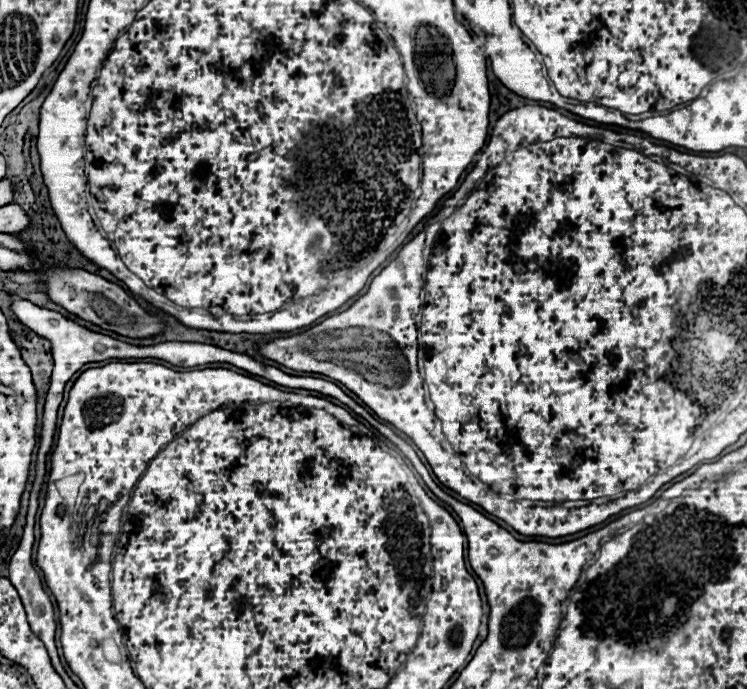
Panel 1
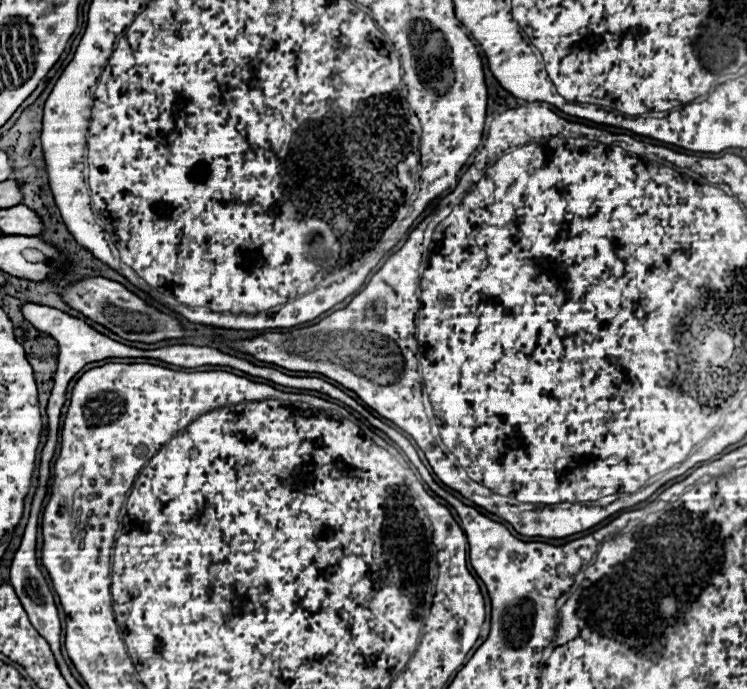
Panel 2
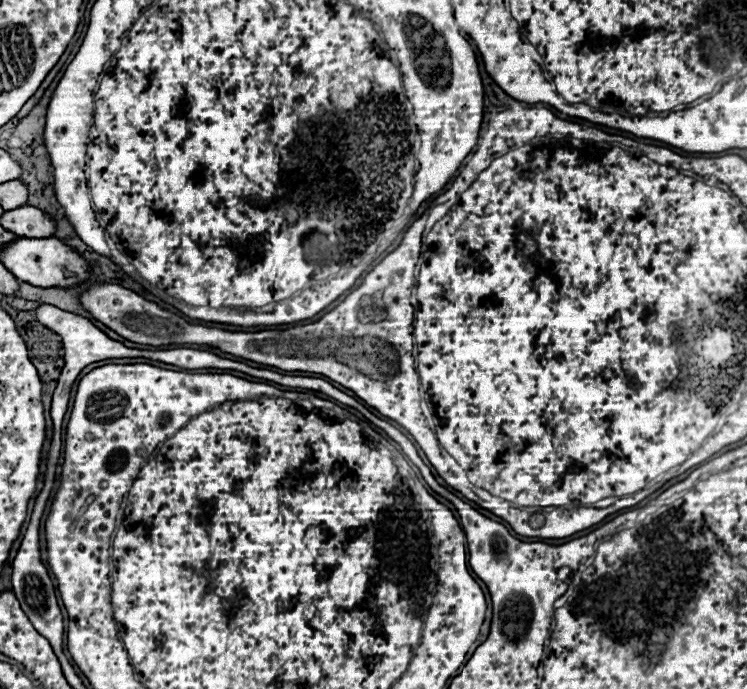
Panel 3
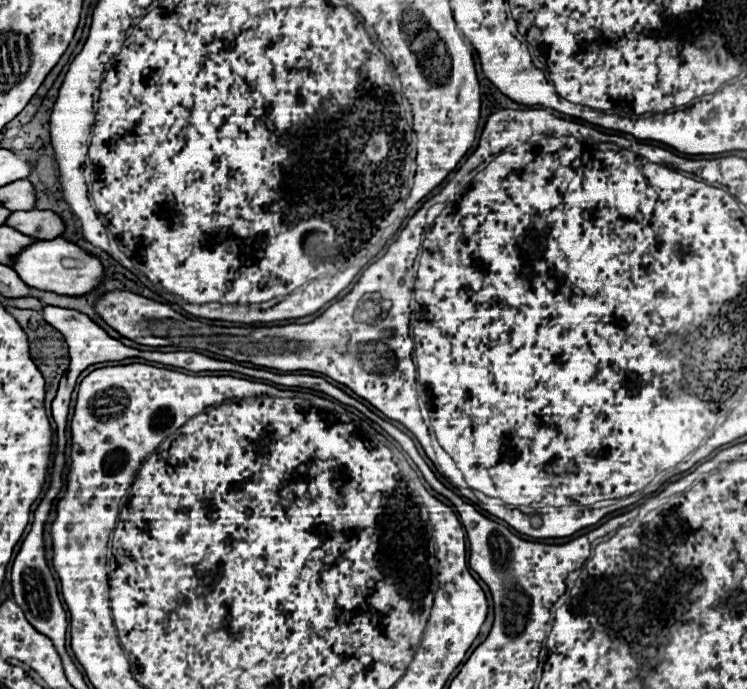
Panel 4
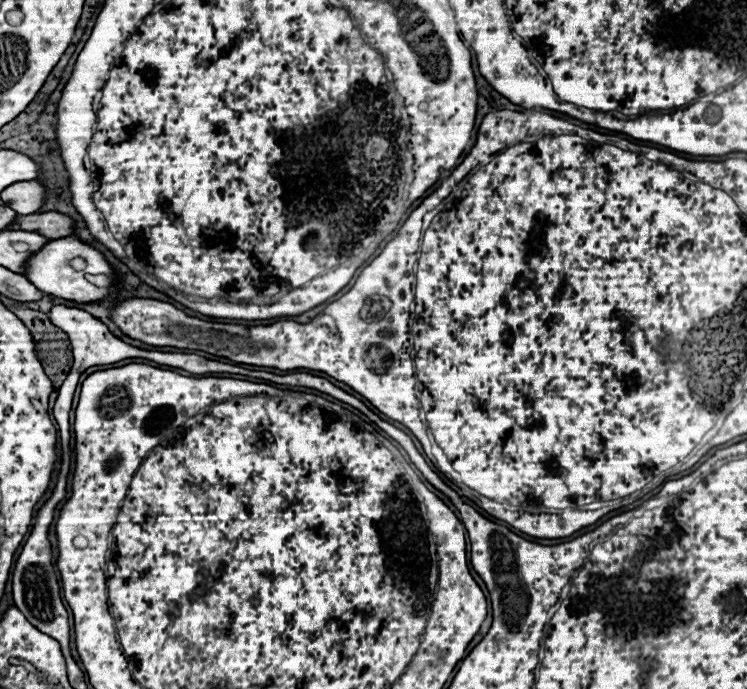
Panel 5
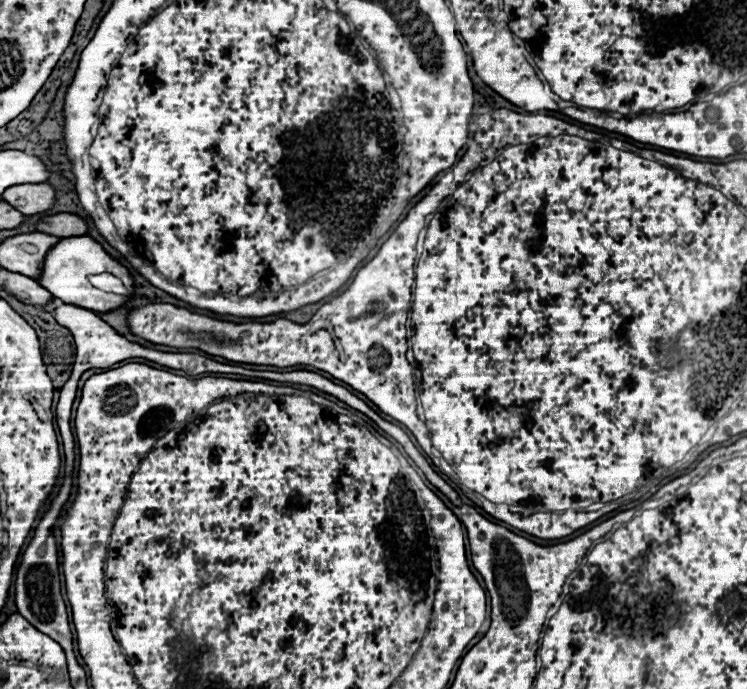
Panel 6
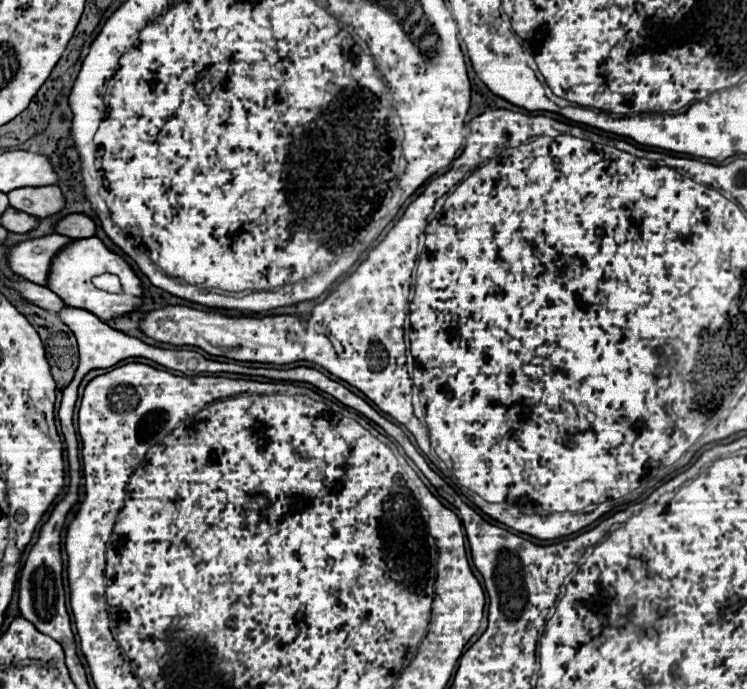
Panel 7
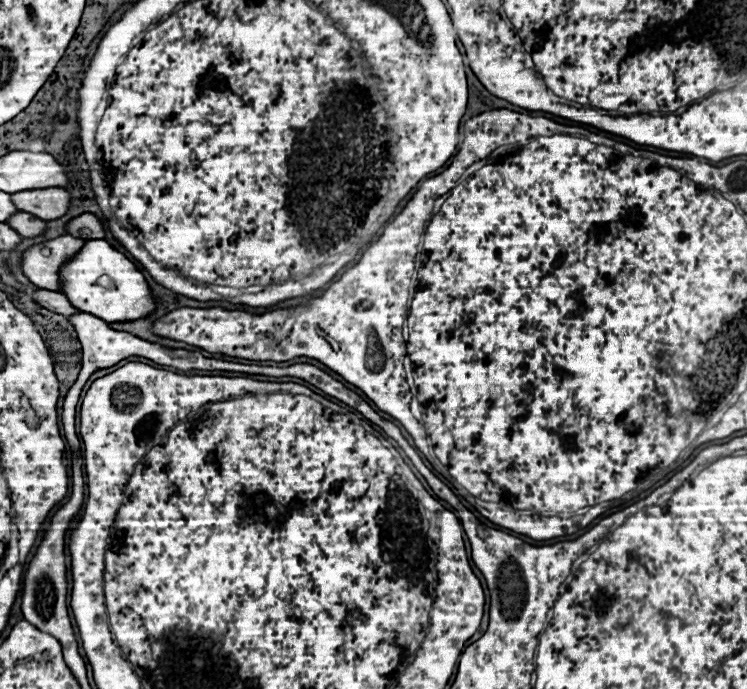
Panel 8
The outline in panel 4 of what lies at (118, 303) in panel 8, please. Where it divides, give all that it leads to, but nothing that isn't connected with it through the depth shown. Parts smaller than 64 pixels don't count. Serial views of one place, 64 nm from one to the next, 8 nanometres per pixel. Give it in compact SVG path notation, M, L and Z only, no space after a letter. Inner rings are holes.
M64 238L32 242L30 246L22 248L12 258L12 268L24 282L28 282L28 286L64 294L64 296L82 296L82 294L92 292L98 286L96 278L100 278L104 274L104 268L98 258L90 256L88 252L84 252L82 248L78 248L76 244L72 244Z

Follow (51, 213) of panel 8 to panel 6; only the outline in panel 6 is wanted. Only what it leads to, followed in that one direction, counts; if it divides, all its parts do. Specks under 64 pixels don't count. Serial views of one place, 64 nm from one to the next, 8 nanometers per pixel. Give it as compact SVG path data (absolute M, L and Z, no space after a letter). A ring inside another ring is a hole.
M46 182L44 184L18 184L18 186L10 186L2 194L2 198L24 216L34 216L48 210L54 204L54 188Z

